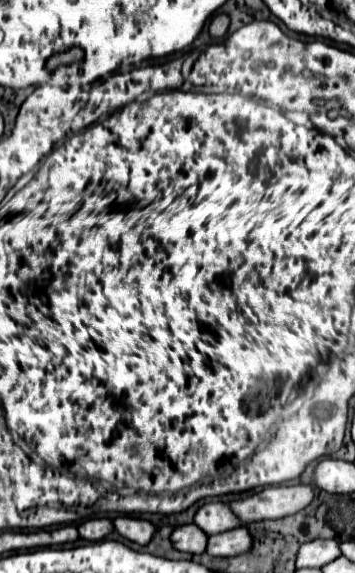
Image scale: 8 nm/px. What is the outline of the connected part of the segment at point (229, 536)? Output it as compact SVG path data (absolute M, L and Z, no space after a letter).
M246 527L224 531L208 539L206 553L212 557L234 557L252 549L252 535Z

